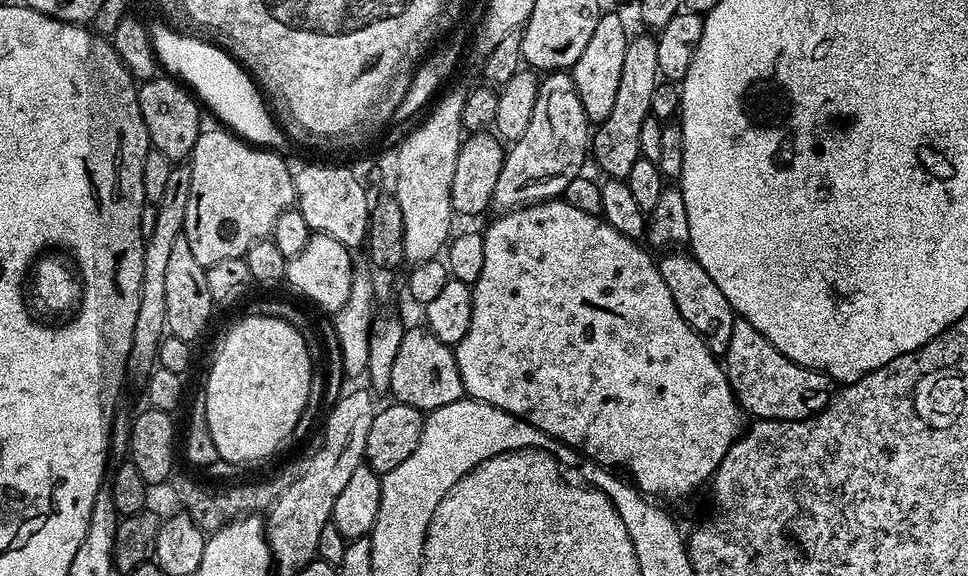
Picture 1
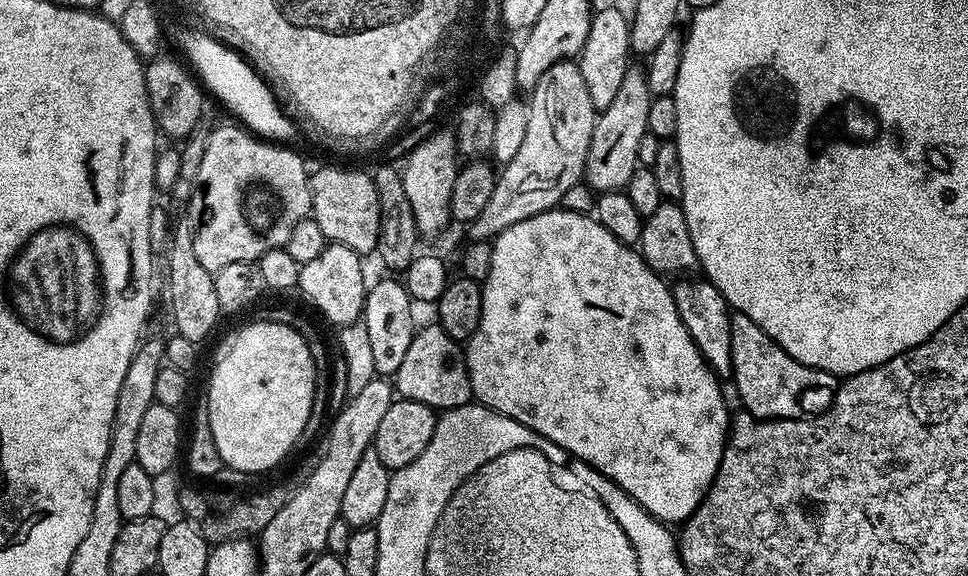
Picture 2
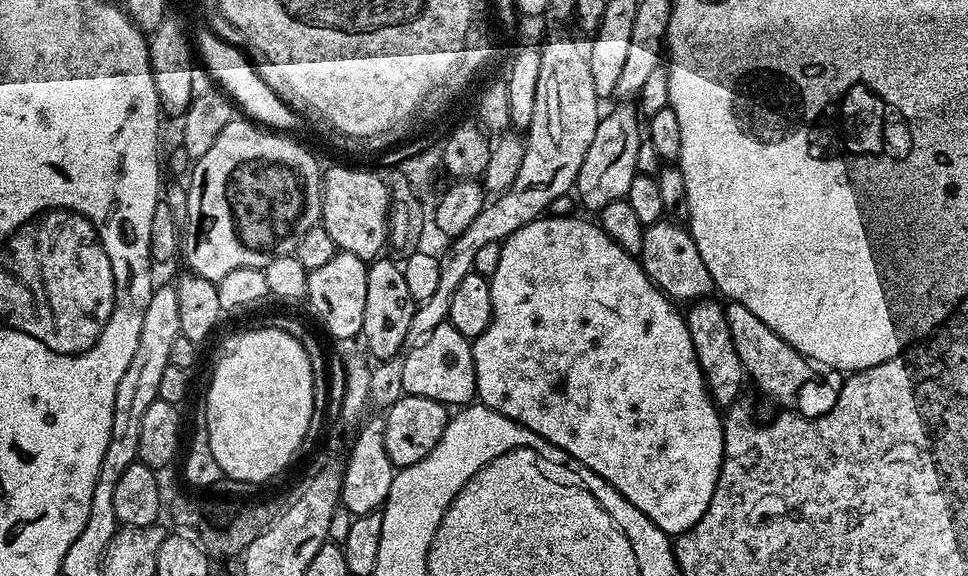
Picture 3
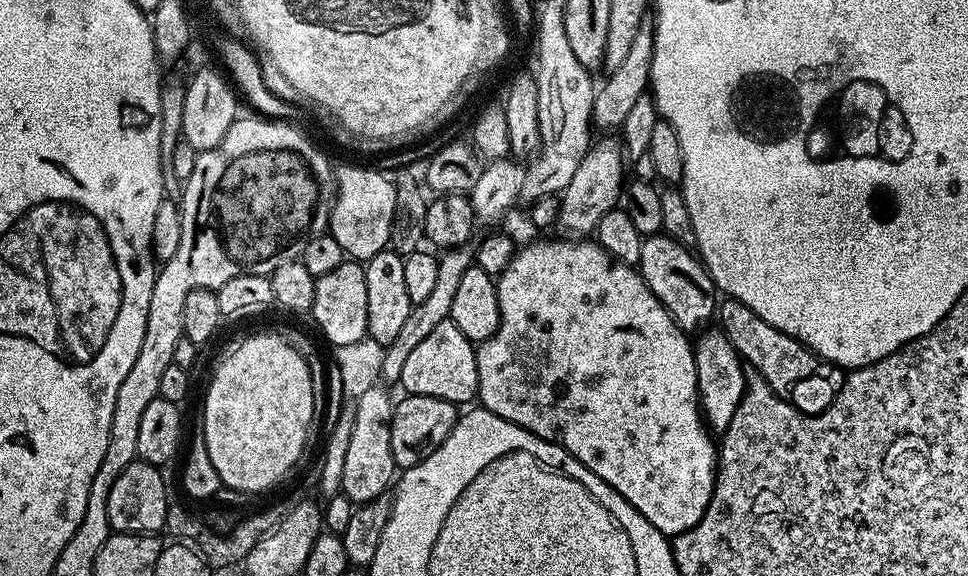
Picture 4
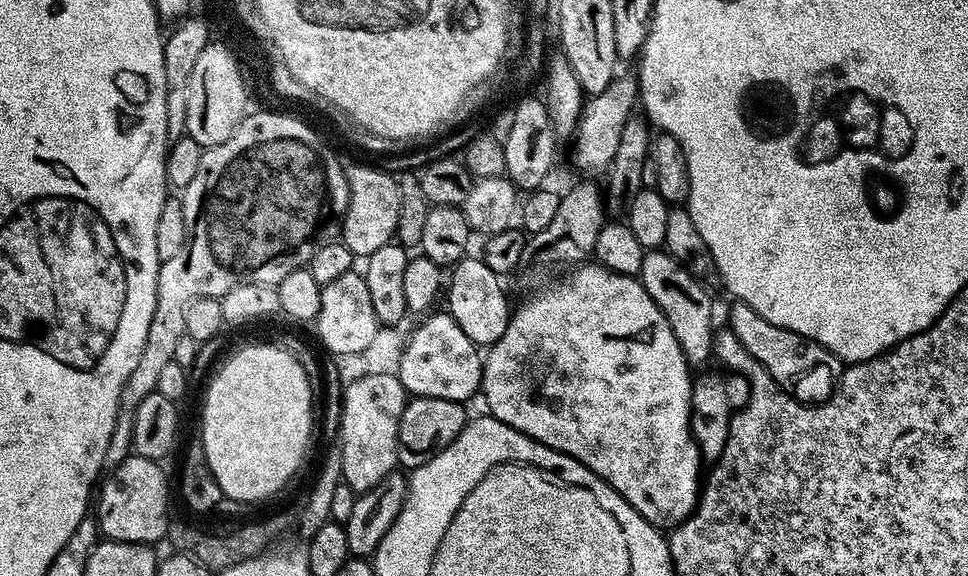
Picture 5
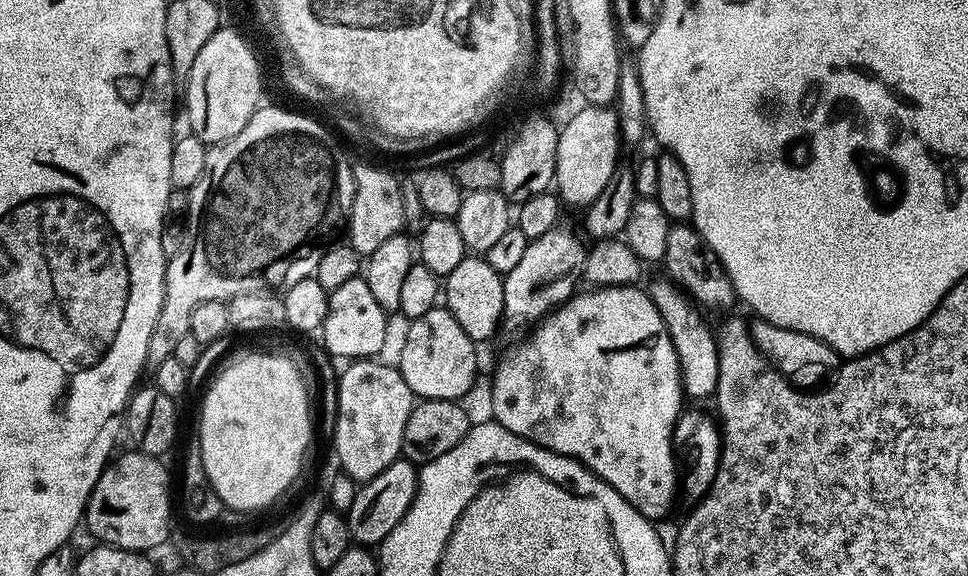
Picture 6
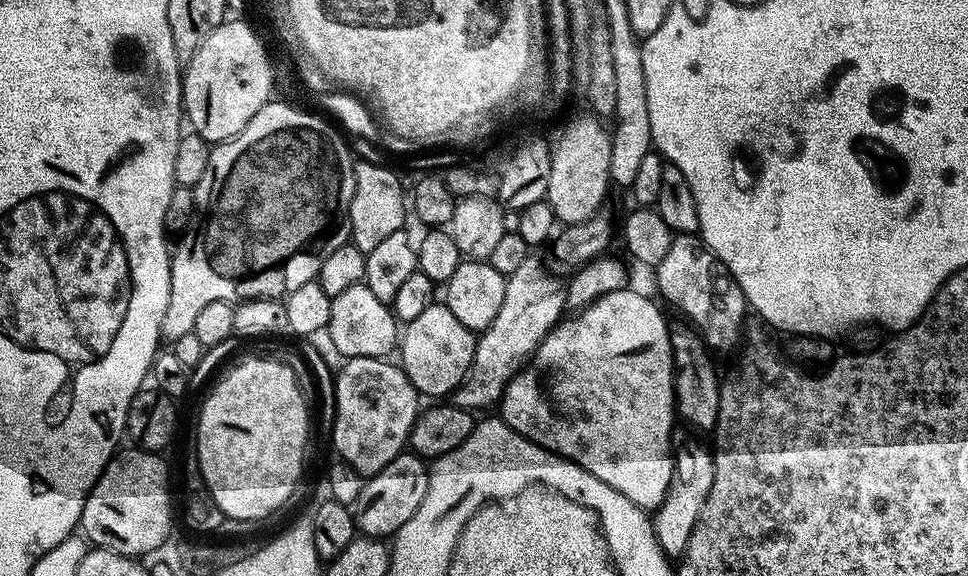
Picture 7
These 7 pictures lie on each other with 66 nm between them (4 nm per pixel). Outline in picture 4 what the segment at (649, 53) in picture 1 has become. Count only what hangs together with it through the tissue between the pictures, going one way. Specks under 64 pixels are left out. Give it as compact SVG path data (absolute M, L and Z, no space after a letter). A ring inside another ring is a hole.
M619 139L600 140L589 147L588 153L582 158L578 170L574 170L574 178L559 193L560 218L559 227L564 227L568 234L575 234L580 238L588 238L595 233L598 222L612 208L621 203L622 193L626 188L624 180L624 164L626 157Z

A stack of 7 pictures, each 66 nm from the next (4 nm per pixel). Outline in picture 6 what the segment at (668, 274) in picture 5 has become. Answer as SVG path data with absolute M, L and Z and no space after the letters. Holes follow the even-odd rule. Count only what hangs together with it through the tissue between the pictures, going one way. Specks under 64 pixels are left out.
M661 278L652 285L647 285L646 291L652 297L658 314L662 314L662 322L670 334L670 342L674 346L674 354L680 367L680 386L685 397L692 402L715 397L718 386L718 350L717 333L708 329L709 317L705 315L699 304L674 281Z

